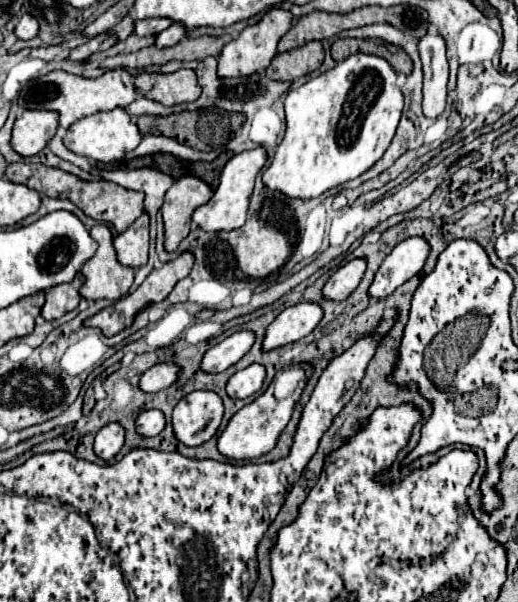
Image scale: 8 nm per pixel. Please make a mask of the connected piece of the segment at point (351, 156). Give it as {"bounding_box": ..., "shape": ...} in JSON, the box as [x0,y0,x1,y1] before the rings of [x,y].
{"bounding_box":[263,54,403,198],"shape":[[[353,54],[341,60],[335,68],[311,78],[301,88],[291,90],[285,98],[287,130],[279,144],[273,164],[263,172],[267,188],[283,192],[291,198],[317,198],[347,180],[367,172],[389,148],[403,110],[403,94],[395,84],[395,72],[387,60],[369,54]]]}

